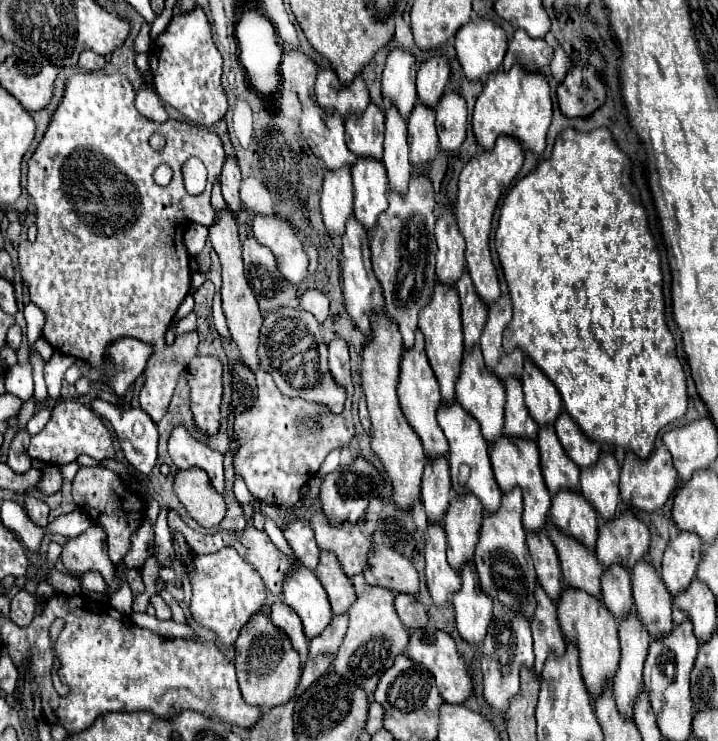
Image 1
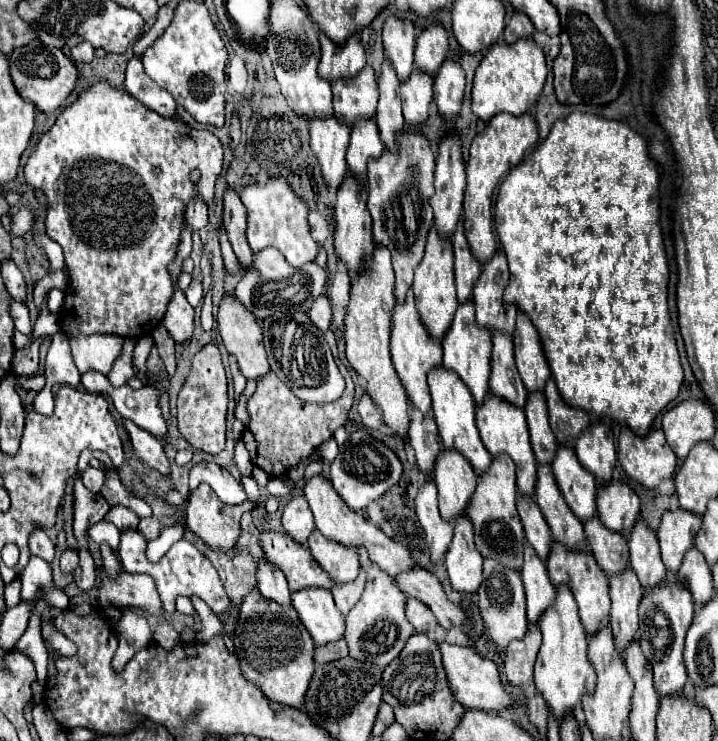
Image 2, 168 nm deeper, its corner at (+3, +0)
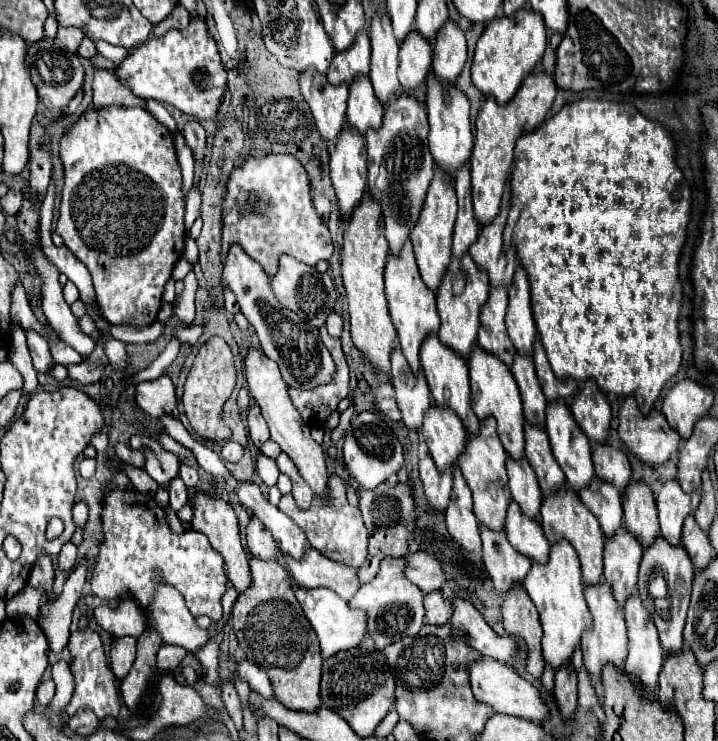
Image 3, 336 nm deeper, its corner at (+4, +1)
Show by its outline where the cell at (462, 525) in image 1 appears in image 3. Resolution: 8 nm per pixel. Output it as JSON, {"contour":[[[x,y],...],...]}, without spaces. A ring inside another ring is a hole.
{"contour":[[[430,404],[424,412],[422,438],[440,470],[458,464],[458,456],[466,446],[466,428],[462,420],[452,414],[452,408]]]}

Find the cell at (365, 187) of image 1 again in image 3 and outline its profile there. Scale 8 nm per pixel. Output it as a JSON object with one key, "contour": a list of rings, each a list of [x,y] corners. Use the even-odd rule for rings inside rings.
{"contour":[[[360,74],[350,84],[348,110],[346,110],[348,124],[364,134],[368,128],[380,128],[382,114],[384,114],[384,106],[376,98],[370,78]]]}

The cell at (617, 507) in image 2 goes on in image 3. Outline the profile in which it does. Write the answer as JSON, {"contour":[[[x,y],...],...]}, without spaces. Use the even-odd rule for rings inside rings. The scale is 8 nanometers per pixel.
{"contour":[[[608,442],[594,444],[592,462],[596,468],[596,476],[616,484],[618,490],[624,490],[628,486],[632,470],[630,470],[630,462],[628,462],[626,454],[620,448],[616,448]]]}

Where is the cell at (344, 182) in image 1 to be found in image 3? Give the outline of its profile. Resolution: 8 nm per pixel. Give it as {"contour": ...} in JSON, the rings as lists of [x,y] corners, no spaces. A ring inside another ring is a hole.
{"contour":[[[308,68],[300,74],[300,90],[312,110],[320,136],[326,140],[328,148],[332,150],[336,136],[346,124],[348,84],[342,82],[334,86],[328,82],[324,74],[316,72],[314,68]]]}

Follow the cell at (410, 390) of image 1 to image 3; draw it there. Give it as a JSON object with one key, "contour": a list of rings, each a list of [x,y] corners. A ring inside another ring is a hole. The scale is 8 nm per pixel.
{"contour":[[[410,240],[404,242],[404,246],[398,254],[392,254],[392,252],[388,254],[384,280],[386,280],[386,298],[388,298],[390,316],[392,316],[392,322],[394,322],[396,330],[398,330],[402,352],[404,352],[408,364],[412,366],[412,370],[418,372],[420,370],[420,344],[430,332],[438,330],[440,316],[438,316],[438,310],[436,310],[436,296],[432,294],[432,290],[420,278]]]}

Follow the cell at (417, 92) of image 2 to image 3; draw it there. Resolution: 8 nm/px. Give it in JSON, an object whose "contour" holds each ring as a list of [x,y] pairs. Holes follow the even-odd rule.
{"contour":[[[412,30],[400,44],[398,80],[406,92],[424,84],[424,78],[432,66],[432,44],[420,32]]]}

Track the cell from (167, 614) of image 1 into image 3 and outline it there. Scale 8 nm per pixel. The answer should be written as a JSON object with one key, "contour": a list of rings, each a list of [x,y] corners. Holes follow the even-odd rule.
{"contour":[[[164,646],[158,650],[158,668],[160,670],[174,670],[180,660],[186,656],[184,648],[176,648],[176,646]]]}

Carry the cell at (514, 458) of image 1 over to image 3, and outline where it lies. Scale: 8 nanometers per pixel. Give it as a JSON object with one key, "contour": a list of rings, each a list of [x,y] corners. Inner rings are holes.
{"contour":[[[480,344],[472,346],[468,370],[470,370],[470,386],[472,386],[472,408],[474,408],[476,416],[480,420],[484,420],[486,416],[494,416],[498,422],[500,442],[502,442],[504,450],[508,452],[508,456],[512,456],[512,458],[524,456],[522,398],[520,398],[516,380],[512,378],[512,372],[508,370],[508,366],[504,366],[504,362],[500,362],[500,358],[496,358],[494,354],[488,354],[484,348],[480,348]]]}

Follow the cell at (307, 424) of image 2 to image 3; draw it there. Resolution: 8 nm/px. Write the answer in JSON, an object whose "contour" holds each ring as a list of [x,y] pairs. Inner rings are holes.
{"contour":[[[324,326],[318,330],[320,330],[320,338],[322,338],[324,346],[330,350],[330,354],[334,358],[336,372],[328,384],[320,384],[312,390],[294,390],[294,388],[288,390],[290,400],[294,402],[296,410],[302,414],[304,422],[312,428],[324,428],[326,418],[338,408],[340,396],[348,396],[348,392],[350,392],[348,364],[346,364],[346,356],[342,352],[340,340],[330,338]]]}

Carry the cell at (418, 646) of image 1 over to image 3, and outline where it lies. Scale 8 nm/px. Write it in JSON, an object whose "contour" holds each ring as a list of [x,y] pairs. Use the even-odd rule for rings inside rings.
{"contour":[[[482,658],[482,660],[474,662],[470,666],[470,684],[472,684],[472,690],[476,694],[476,700],[490,704],[500,714],[510,714],[510,716],[526,718],[526,720],[536,722],[536,724],[544,722],[548,718],[548,714],[550,714],[550,710],[548,710],[542,694],[538,692],[538,688],[532,682],[524,680],[508,664],[496,662],[492,658]]]}

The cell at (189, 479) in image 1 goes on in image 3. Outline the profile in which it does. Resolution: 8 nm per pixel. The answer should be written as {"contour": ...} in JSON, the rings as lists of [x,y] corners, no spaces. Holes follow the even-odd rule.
{"contour":[[[198,494],[198,496],[192,500],[192,506],[194,506],[192,528],[208,536],[212,548],[218,550],[218,552],[222,554],[222,558],[224,558],[226,574],[228,574],[232,586],[234,586],[238,592],[244,592],[246,588],[250,588],[250,584],[252,584],[252,576],[250,576],[250,566],[248,566],[246,552],[244,552],[242,542],[240,542],[238,518],[236,518],[232,506],[226,504],[226,502],[220,500],[220,498],[210,498],[210,496],[206,496],[206,494]]]}

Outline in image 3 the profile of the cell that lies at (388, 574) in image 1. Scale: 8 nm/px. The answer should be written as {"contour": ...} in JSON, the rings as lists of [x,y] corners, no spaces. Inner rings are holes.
{"contour":[[[454,598],[454,616],[450,618],[450,626],[456,636],[466,634],[466,642],[482,656],[508,664],[518,652],[518,642],[512,636],[496,634],[484,616],[462,598]]]}

